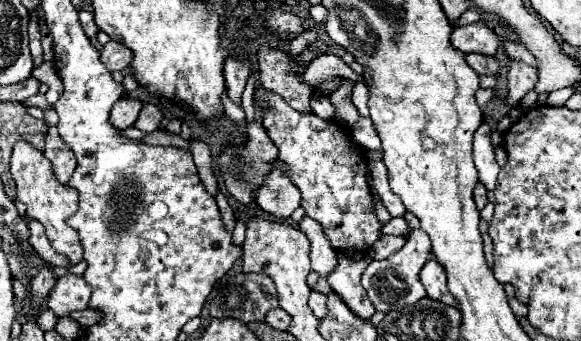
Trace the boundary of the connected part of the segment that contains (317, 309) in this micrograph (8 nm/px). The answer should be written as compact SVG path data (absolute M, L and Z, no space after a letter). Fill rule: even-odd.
M312 292L312 294L310 294L308 306L312 308L312 314L314 314L318 320L322 320L324 312L328 312L328 310L326 310L326 296L320 294L320 292Z

